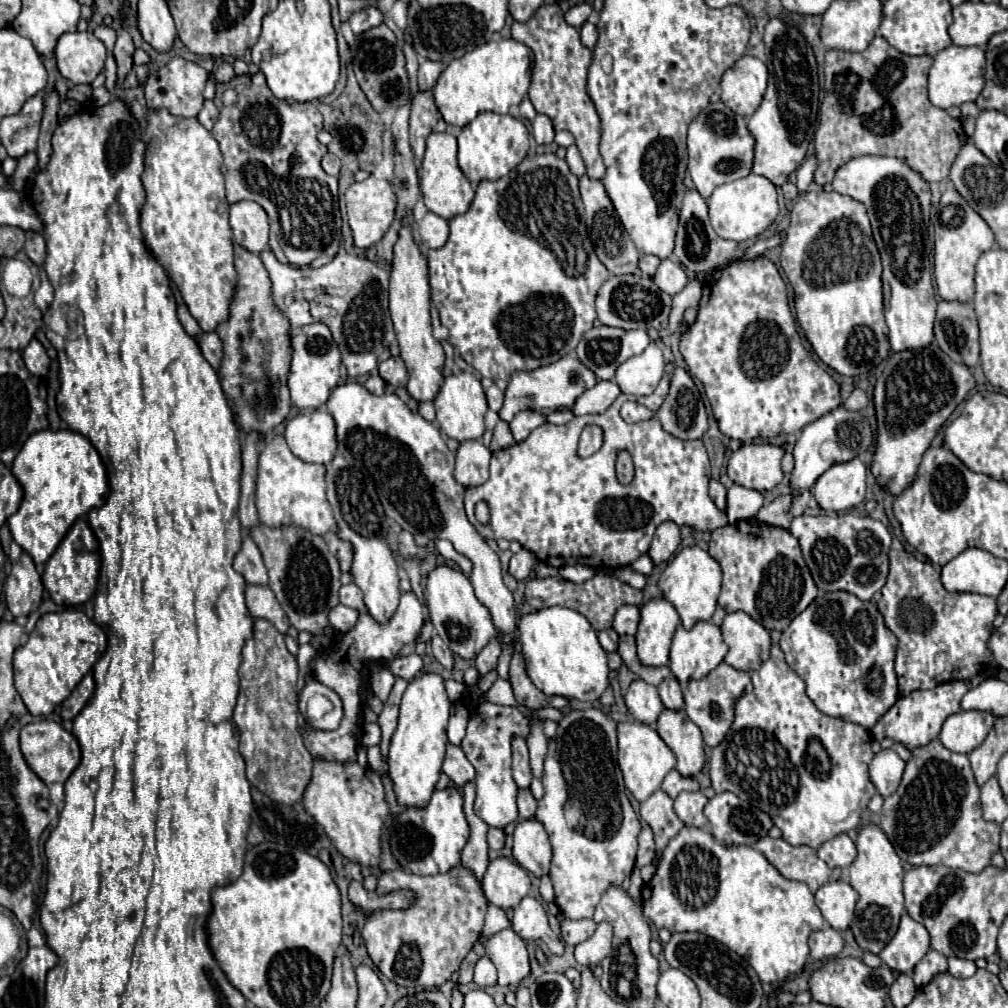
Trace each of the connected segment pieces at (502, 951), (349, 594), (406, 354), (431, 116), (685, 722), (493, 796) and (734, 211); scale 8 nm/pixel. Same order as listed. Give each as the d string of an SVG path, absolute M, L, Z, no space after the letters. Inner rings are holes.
M505 928L485 944L489 960L499 972L499 986L517 986L529 974L529 956L521 936Z
M347 584L339 590L339 600L341 604L349 606L349 608L355 608L359 612L365 612L365 604L363 604L363 592L361 588L357 588L357 584Z
M403 224L399 232L399 240L395 244L395 258L393 258L393 270L389 282L391 282L389 312L401 346L401 358L409 372L407 392L411 398L415 398L421 404L433 400L441 390L441 380L445 380L443 378L445 354L441 344L431 334L431 318L429 318L431 298L429 298L429 280L427 280L427 260L413 240L413 228L407 224Z
M417 92L417 96L411 102L411 120L409 120L409 140L411 150L415 154L417 164L423 158L425 152L425 140L433 132L433 126L439 120L439 110L433 102L431 92Z
M663 710L657 720L657 732L677 758L675 770L681 776L697 776L705 764L705 746L701 730L683 710Z
M477 702L471 704L469 710L469 724L467 724L467 734L461 742L461 750L465 752L467 760L473 764L477 778L475 778L475 790L477 790L477 798L475 798L475 814L487 822L489 826L495 828L505 828L509 822L517 822L517 784L511 776L511 740L521 736L527 738L531 732L531 722L521 714L521 710L517 706L499 706L499 704L491 704L491 702Z
M749 174L741 180L723 184L719 188L715 188L715 192L709 198L711 224L713 224L715 232L725 240L733 240L739 244L753 240L763 230L767 230L773 224L773 220L777 218L777 214L779 214L777 198L779 198L779 194L777 194L775 184L771 180L765 180L765 176Z

